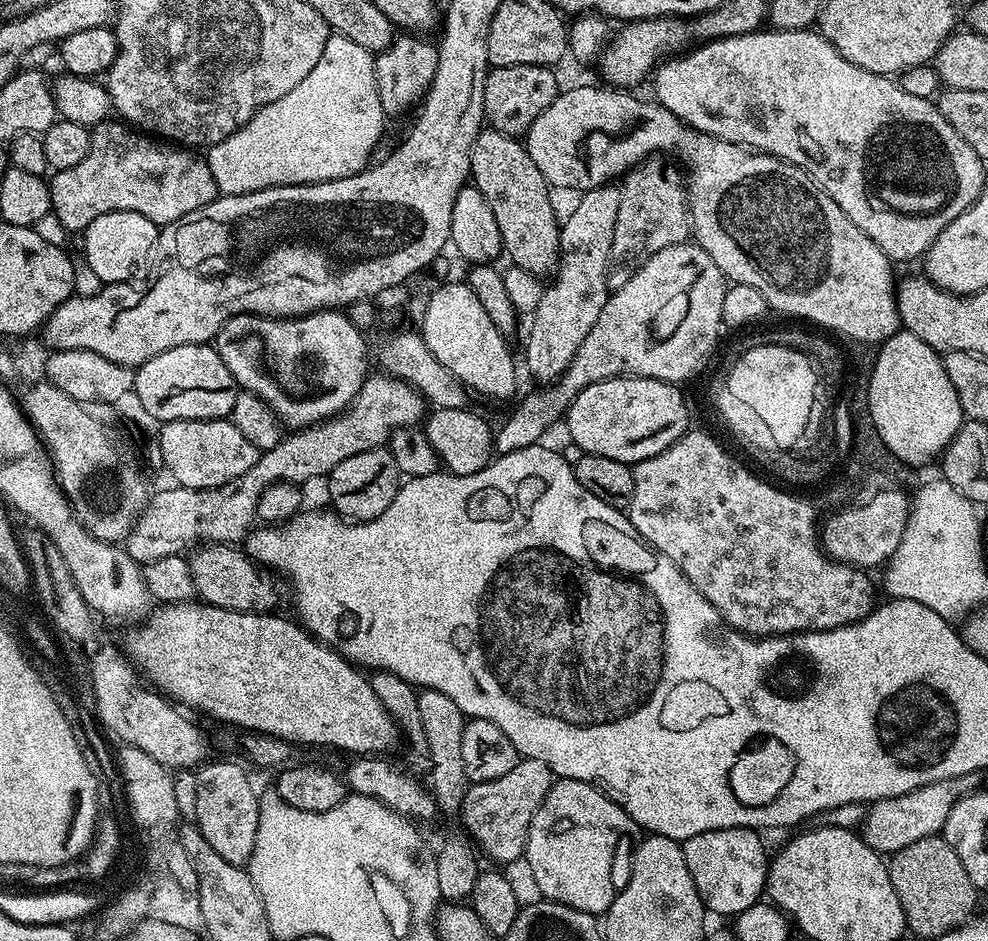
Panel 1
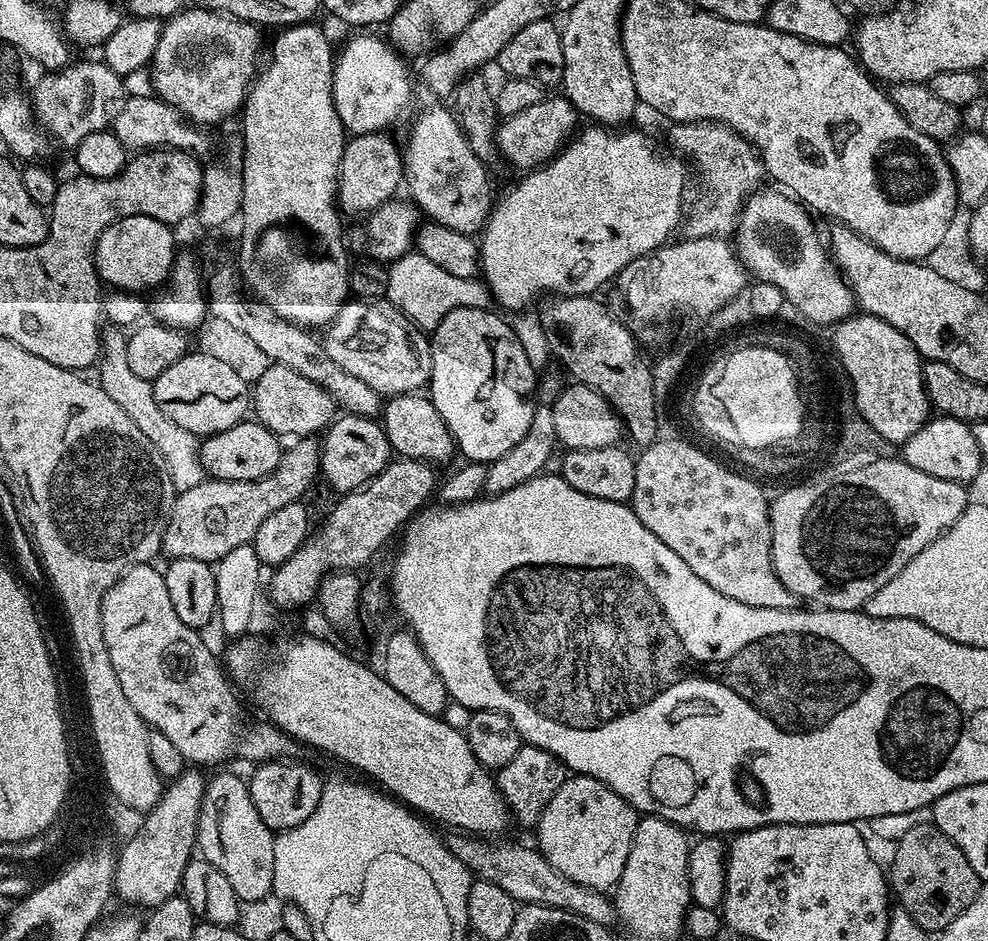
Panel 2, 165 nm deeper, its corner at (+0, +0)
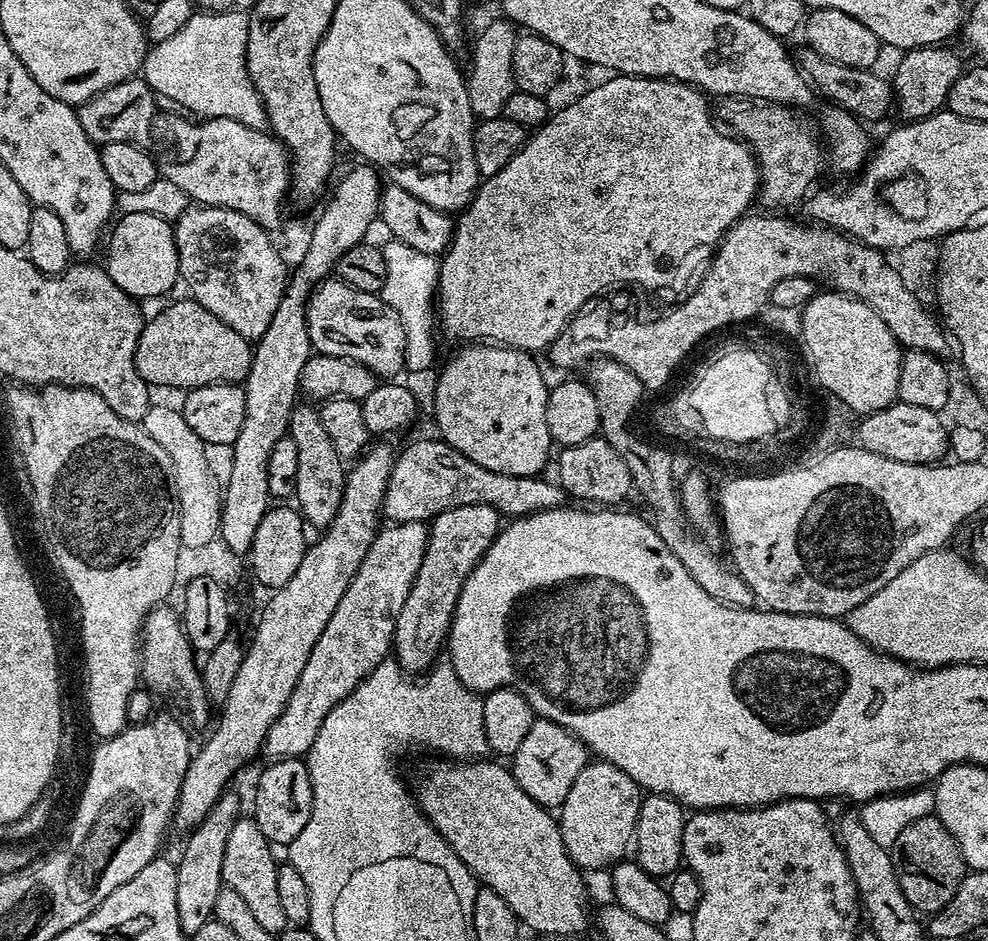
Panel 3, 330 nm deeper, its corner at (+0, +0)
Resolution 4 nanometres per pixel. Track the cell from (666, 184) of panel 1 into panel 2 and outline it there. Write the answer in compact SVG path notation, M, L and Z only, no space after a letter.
M695 120L685 124L673 123L669 128L672 128L668 132L668 140L673 144L671 147L685 161L691 164L692 160L691 167L694 172L696 167L696 172L700 175L700 189L697 190L693 200L691 197L682 220L683 235L687 238L731 237L736 231L736 219L744 208L744 201L765 183L766 173L764 163L760 160L760 153L753 148L746 137L738 135L733 128L727 128L724 124Z

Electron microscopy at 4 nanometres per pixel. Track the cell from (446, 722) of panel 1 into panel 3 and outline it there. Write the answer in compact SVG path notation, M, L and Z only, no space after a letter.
M489 504L454 506L440 512L431 521L428 549L422 558L422 566L414 578L410 594L406 602L402 602L402 610L398 614L396 629L392 635L394 659L400 665L401 672L424 674L441 659L464 579L482 559L484 551L492 545L501 527L500 513Z

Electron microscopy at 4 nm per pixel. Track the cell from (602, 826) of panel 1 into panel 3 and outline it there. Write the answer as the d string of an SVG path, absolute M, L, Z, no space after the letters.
M590 762L574 778L570 794L558 809L558 823L562 842L568 856L581 870L587 868L611 869L625 859L624 851L629 851L634 840L636 820L639 817L642 789L618 766L603 762Z

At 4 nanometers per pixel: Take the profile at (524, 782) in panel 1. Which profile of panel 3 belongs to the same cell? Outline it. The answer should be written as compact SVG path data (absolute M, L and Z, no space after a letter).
M533 719L530 731L522 741L522 746L510 757L510 771L518 786L534 802L549 810L559 809L564 803L574 778L590 763L590 753L574 733L549 720Z

